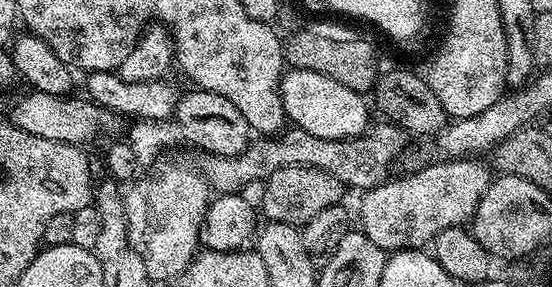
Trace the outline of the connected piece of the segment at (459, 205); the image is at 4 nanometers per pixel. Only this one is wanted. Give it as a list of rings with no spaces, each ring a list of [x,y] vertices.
[[[476,157],[435,162],[401,179],[390,177],[363,192],[359,230],[386,253],[424,249],[438,233],[442,233],[442,229],[464,227],[494,178],[489,164],[479,163],[482,161]]]

